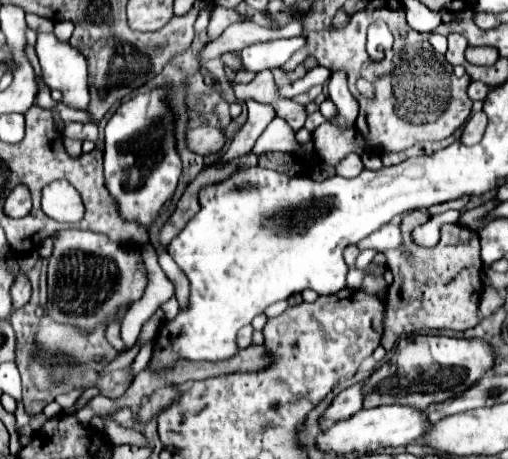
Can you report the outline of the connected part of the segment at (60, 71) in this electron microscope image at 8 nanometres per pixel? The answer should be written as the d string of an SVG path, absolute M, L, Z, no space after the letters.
M37 34L37 58L41 64L43 80L49 88L57 88L63 92L63 102L71 108L83 110L89 104L89 88L87 88L87 64L85 58L69 44L61 42L55 34Z

